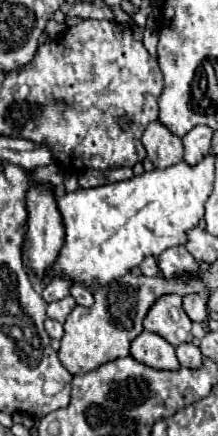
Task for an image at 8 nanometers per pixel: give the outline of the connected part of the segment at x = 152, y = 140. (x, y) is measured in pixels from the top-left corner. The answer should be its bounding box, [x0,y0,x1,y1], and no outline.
[141,123,183,169]

